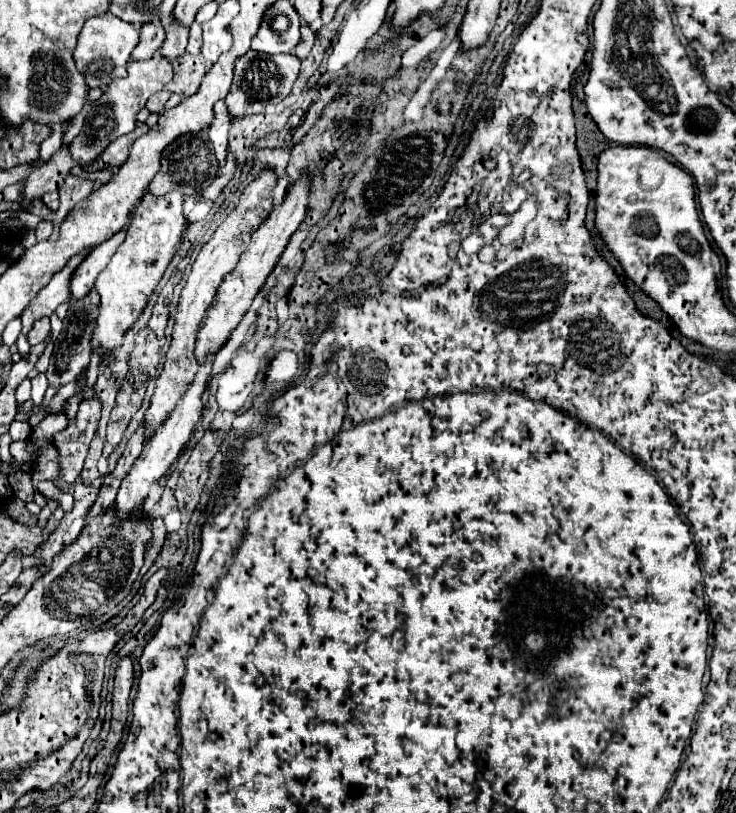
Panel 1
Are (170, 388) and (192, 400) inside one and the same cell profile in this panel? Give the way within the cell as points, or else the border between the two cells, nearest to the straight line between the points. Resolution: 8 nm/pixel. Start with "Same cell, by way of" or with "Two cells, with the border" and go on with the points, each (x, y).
Two cells, with the border (166, 417), (174, 409), (174, 406), (177, 406), (178, 400), (186, 393), (187, 387), (197, 372)

